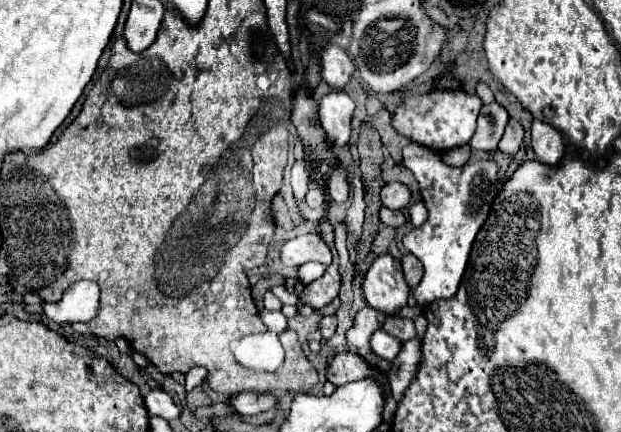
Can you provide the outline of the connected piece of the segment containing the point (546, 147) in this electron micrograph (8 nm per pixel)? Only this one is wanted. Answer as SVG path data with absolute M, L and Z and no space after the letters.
M540 119L532 121L532 149L536 159L546 165L556 165L564 157L564 135L560 131L548 127L548 123L540 123Z

